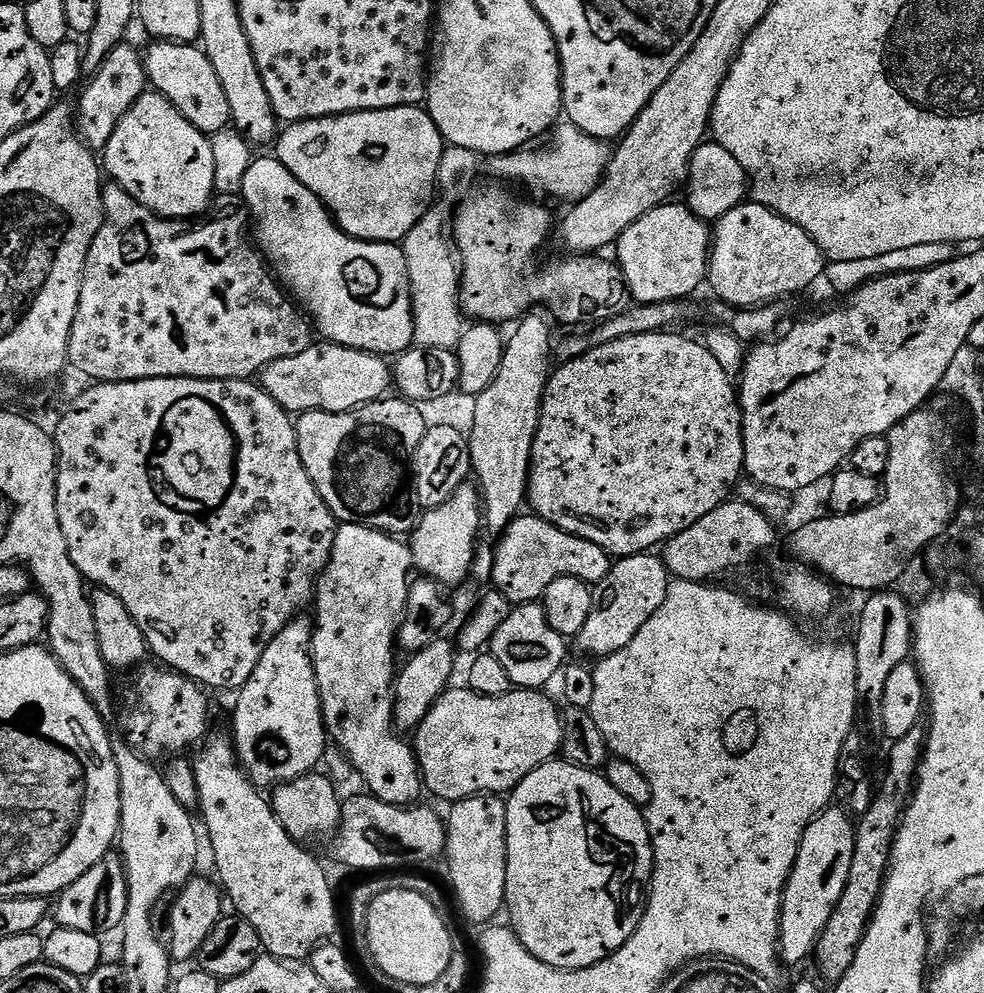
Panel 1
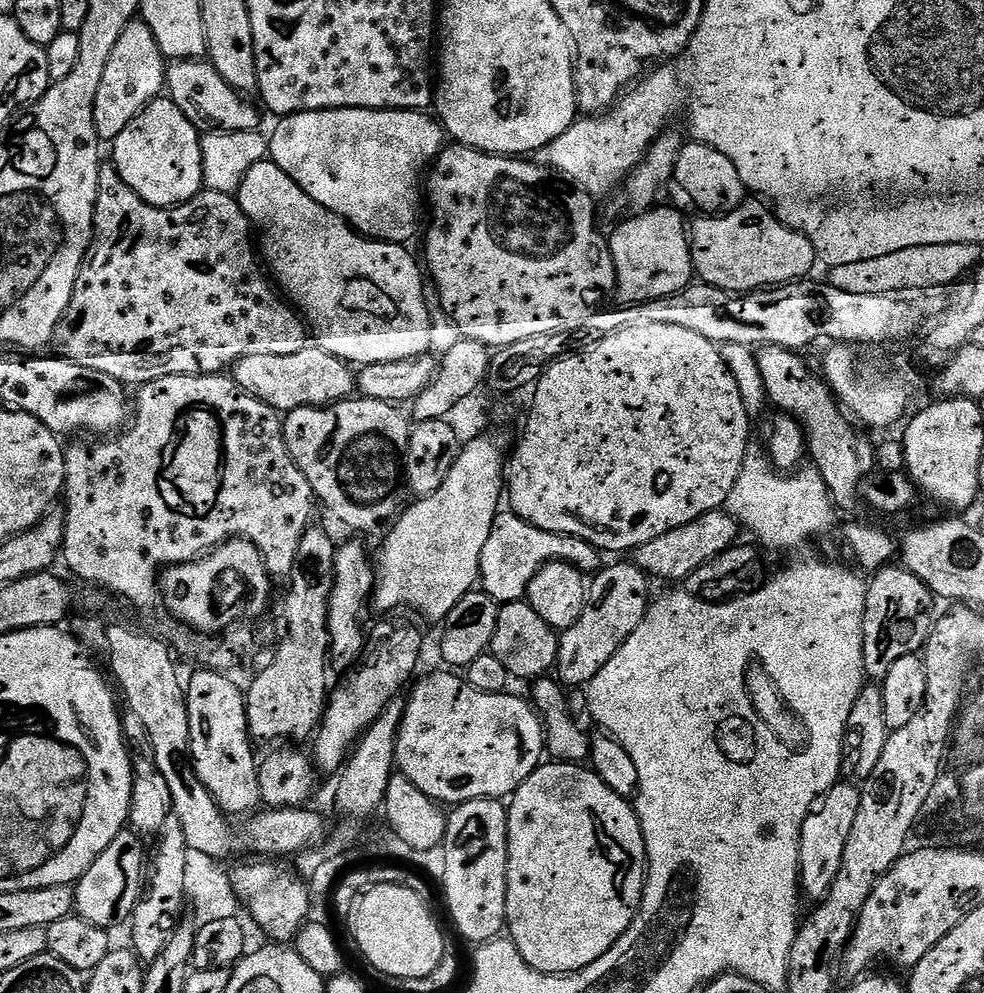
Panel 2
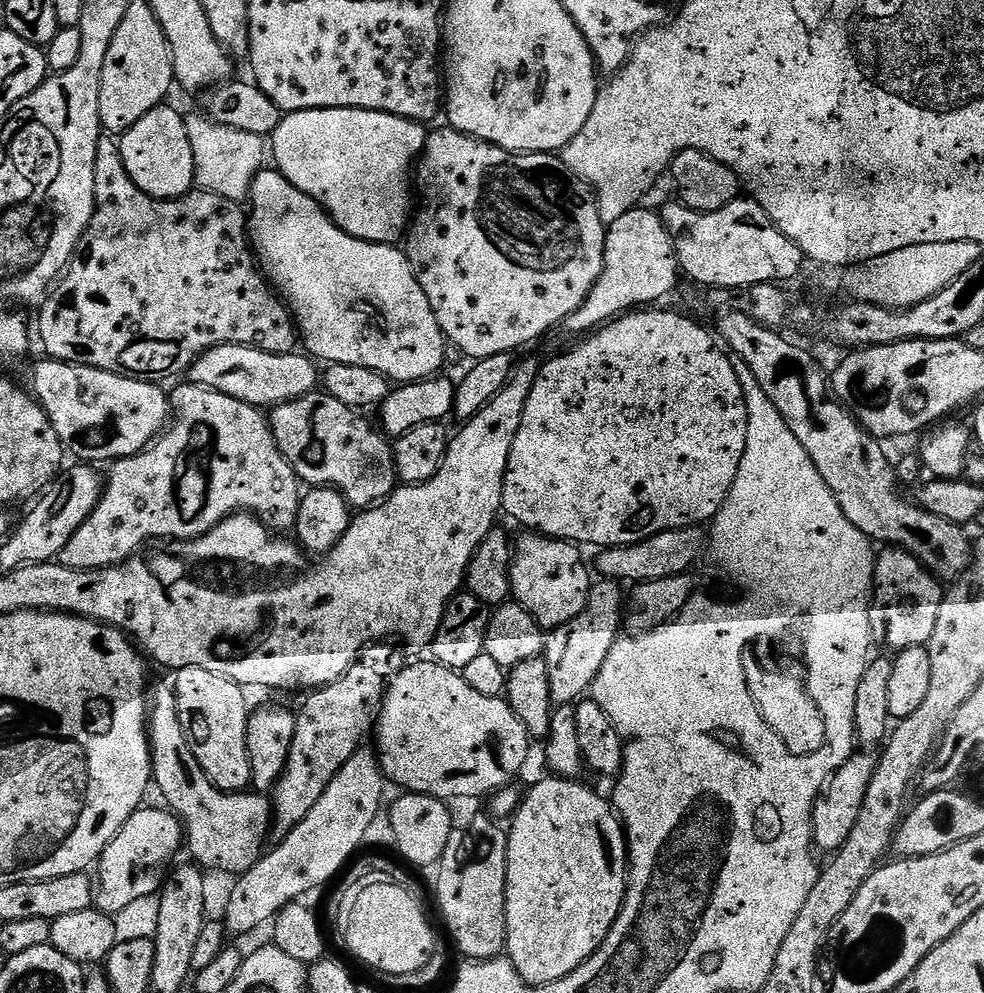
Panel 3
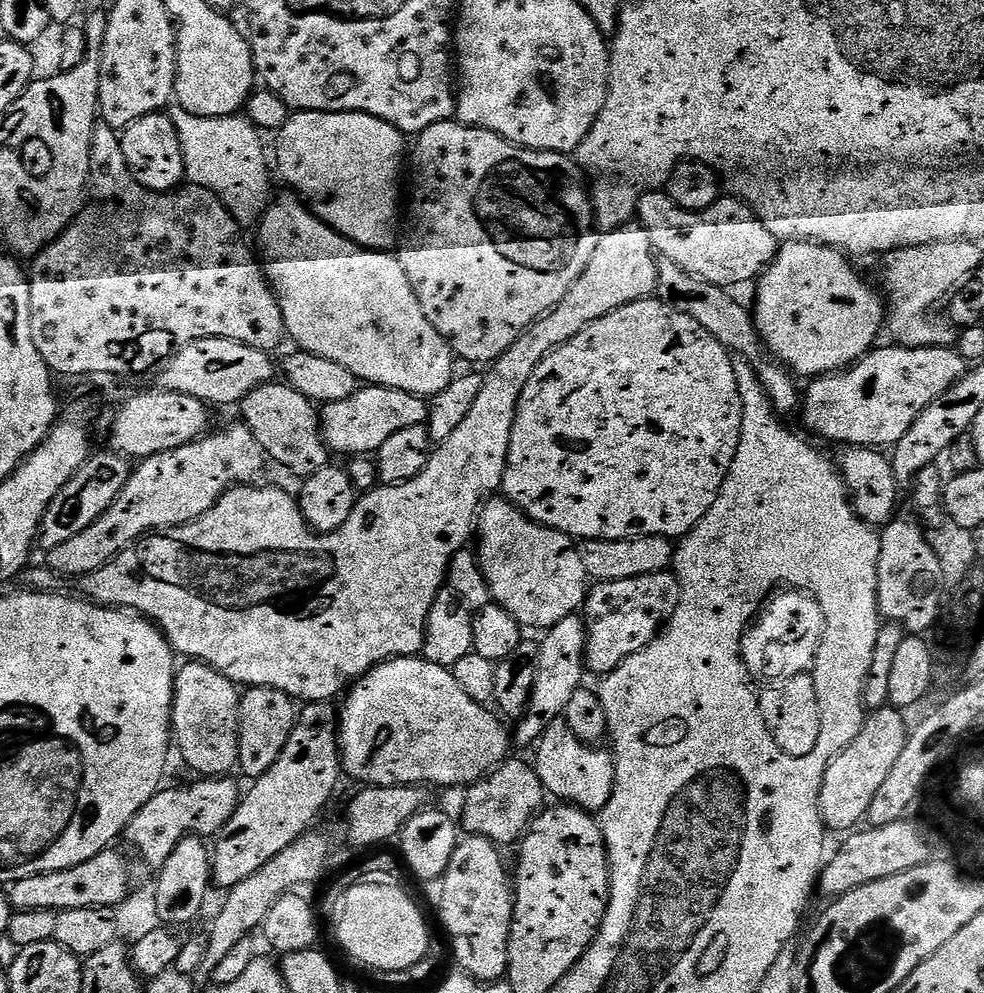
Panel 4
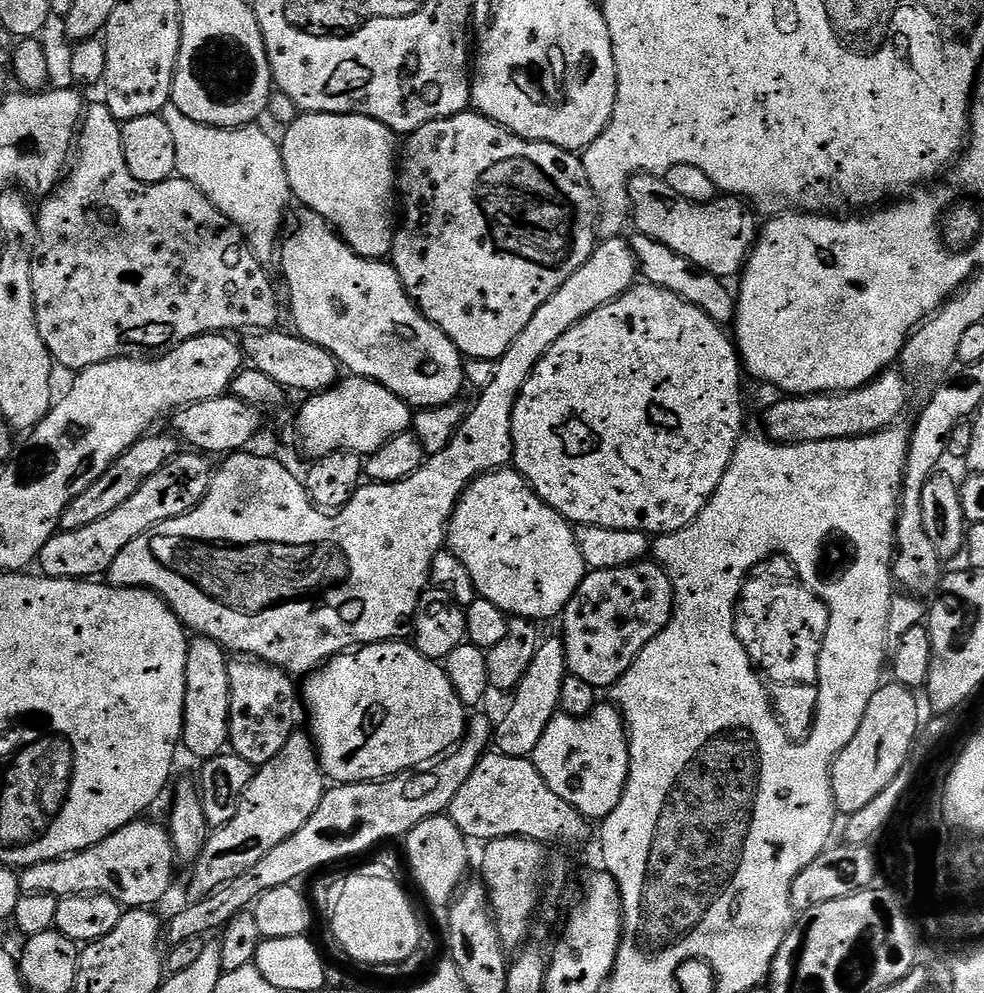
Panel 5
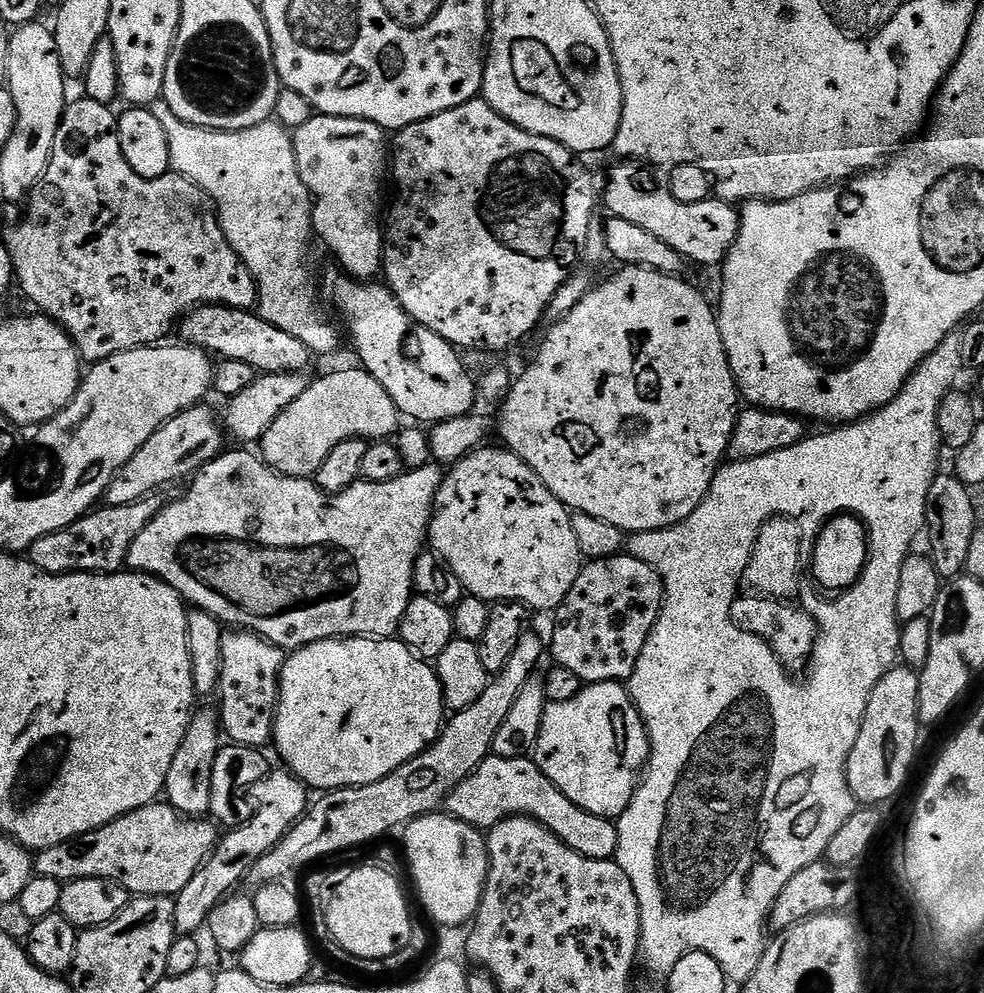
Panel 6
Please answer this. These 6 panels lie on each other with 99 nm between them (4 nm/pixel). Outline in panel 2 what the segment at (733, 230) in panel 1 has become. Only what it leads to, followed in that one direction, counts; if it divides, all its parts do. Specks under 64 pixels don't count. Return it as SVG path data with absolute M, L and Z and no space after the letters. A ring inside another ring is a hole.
M745 202L733 212L722 216L705 215L704 220L691 221L690 243L692 245L692 267L695 275L703 283L718 286L727 292L756 292L760 288L771 288L778 284L791 284L803 280L809 275L812 267L817 267L816 251L809 240L801 232L787 228L764 202Z

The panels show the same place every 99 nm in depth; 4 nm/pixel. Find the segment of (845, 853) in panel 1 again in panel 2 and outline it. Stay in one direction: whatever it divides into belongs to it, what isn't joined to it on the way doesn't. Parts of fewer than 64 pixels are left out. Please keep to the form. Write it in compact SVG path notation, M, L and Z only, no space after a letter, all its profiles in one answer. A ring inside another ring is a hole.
M838 782L809 812L800 831L800 887L803 895L819 902L828 895L838 870L842 870L842 854L850 830L854 830L854 818L858 818L861 789L852 782Z

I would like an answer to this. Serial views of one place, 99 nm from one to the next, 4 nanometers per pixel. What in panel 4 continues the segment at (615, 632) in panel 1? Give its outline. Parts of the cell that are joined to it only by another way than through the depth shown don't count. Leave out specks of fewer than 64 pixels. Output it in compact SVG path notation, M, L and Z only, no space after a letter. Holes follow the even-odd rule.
M576 614L567 616L553 628L547 629L545 636L548 637L539 641L538 678L534 680L534 690L530 696L528 709L515 721L515 743L517 740L522 747L529 747L528 749L539 744L542 734L546 734L548 727L563 717L574 690L581 688L585 683L584 676L586 677L584 651L588 641L588 630L585 621Z

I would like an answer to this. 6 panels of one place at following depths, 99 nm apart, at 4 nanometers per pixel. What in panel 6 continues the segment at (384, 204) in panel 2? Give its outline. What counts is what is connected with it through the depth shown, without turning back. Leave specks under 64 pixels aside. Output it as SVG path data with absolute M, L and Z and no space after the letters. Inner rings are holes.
M313 115L310 122L306 122L306 126L295 129L292 136L292 145L294 146L294 154L298 162L298 174L302 178L302 182L308 188L308 193L312 196L312 230L313 233L321 240L326 247L332 251L332 256L341 264L343 271L347 273L353 280L361 282L372 282L381 275L382 265L384 263L384 228L382 227L382 212L380 216L380 187L384 184L384 176L386 180L386 132L385 129L378 127L374 122L366 122L365 120L355 120L354 118L346 118L345 116L321 116Z

